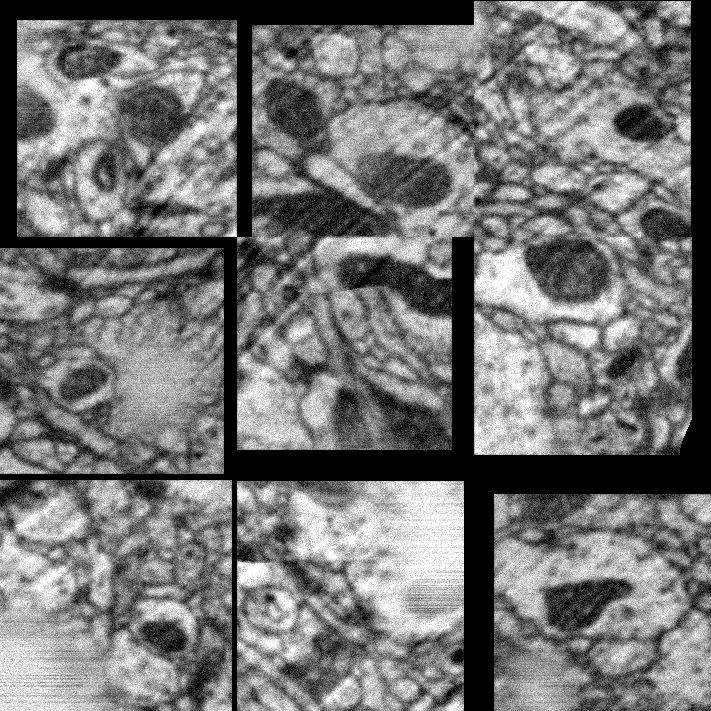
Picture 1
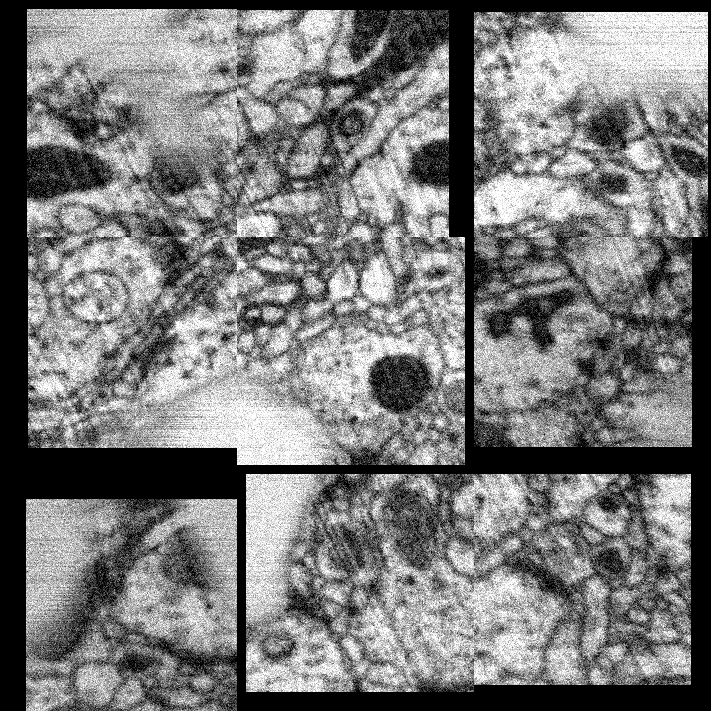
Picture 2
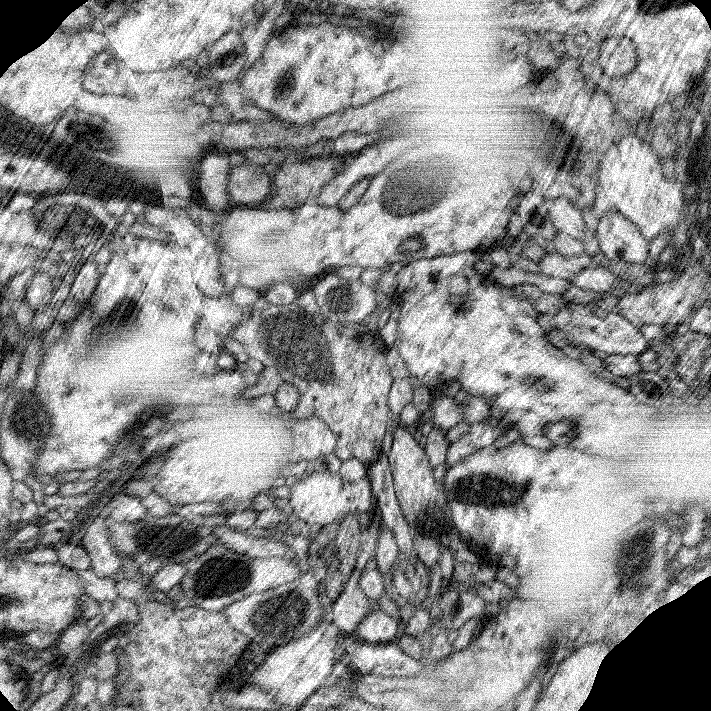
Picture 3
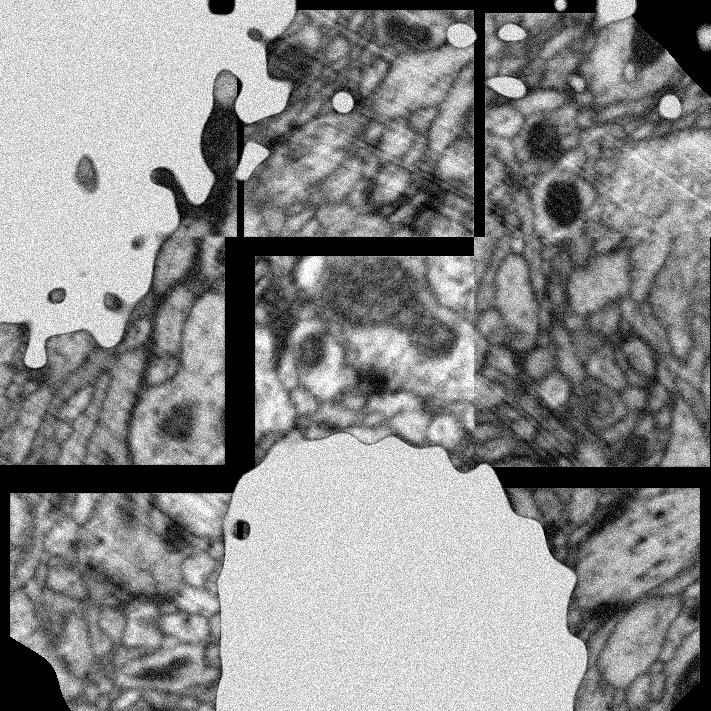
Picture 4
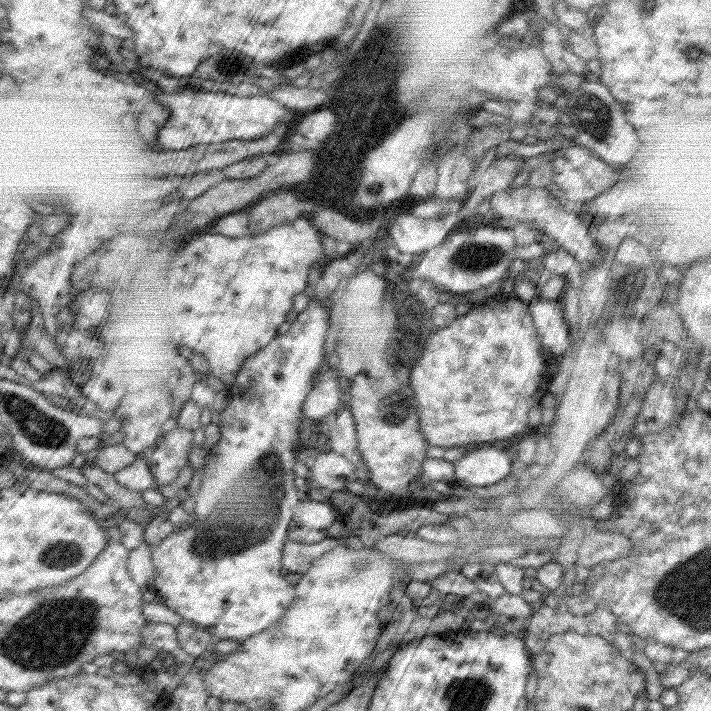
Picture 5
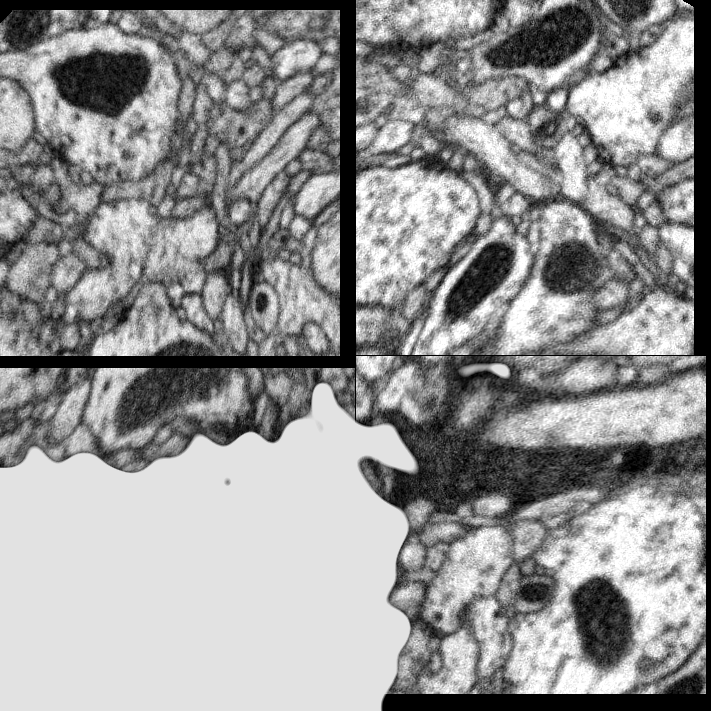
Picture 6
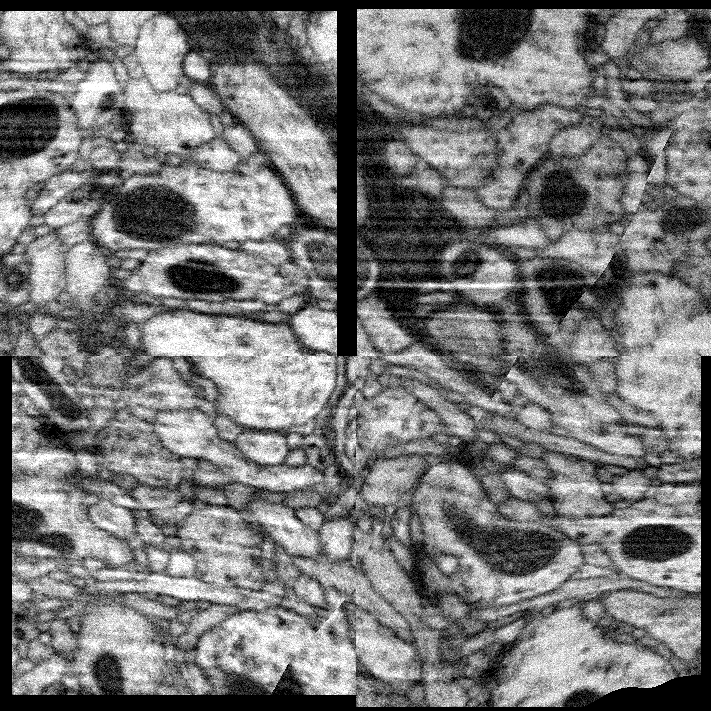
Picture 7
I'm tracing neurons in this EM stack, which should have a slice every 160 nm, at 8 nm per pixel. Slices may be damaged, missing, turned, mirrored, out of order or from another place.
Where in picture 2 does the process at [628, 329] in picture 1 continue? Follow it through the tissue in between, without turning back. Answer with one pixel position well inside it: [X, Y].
[645, 157]

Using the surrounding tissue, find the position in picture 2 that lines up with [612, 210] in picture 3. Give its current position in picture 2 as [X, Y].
[53, 685]

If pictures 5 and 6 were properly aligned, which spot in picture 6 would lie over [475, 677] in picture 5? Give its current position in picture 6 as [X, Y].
[138, 85]

